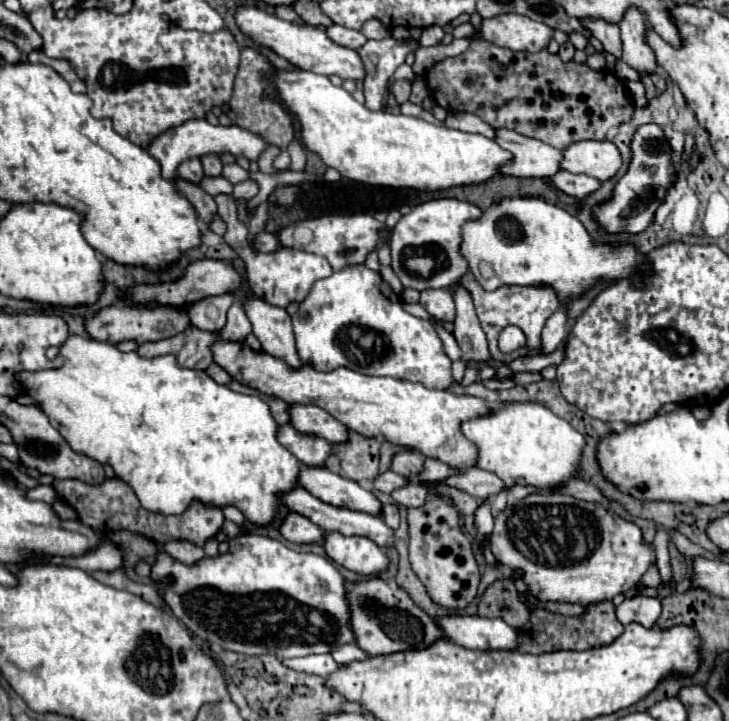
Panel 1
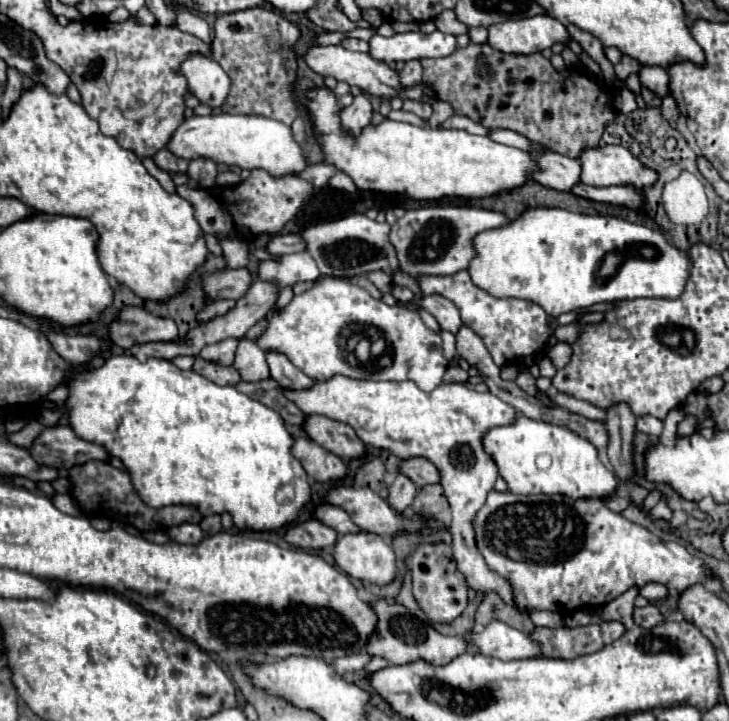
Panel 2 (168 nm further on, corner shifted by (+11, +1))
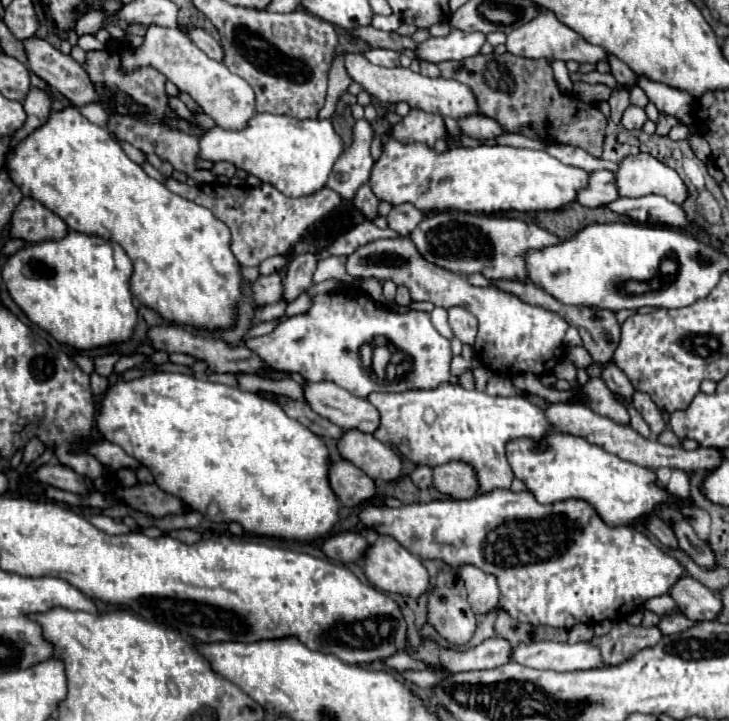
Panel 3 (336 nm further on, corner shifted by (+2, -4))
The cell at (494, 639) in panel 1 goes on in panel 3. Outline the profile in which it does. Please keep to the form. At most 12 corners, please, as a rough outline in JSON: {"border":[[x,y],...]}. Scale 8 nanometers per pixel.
{"border":[[517,643],[511,659],[533,669],[603,667],[585,643]]}

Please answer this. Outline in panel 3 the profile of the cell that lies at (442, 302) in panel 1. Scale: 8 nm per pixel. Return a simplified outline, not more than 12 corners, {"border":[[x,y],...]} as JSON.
{"border":[[465,307],[449,309],[449,325],[461,343],[473,345],[477,319]]}

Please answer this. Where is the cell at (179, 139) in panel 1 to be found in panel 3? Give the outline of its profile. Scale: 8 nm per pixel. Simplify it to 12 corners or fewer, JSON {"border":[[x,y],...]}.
{"border":[[257,113],[207,129],[229,161],[287,197],[321,189],[343,151],[331,121]]}

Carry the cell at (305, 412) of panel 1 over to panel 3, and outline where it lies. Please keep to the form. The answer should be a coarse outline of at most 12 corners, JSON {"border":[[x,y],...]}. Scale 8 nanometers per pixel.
{"border":[[369,433],[337,441],[343,459],[371,479],[395,481],[401,457]]}

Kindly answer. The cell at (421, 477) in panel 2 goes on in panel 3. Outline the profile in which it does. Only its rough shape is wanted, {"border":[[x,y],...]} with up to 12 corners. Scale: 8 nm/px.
{"border":[[433,467],[433,487],[451,499],[477,495],[473,469]]}

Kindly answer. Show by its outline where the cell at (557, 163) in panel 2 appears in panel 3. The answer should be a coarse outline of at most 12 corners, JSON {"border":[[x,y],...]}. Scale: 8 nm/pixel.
{"border":[[591,171],[577,193],[585,207],[603,207],[619,195],[611,171]]}

